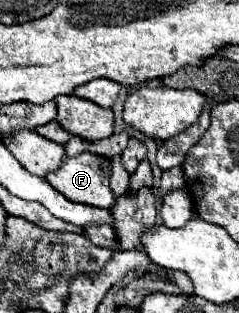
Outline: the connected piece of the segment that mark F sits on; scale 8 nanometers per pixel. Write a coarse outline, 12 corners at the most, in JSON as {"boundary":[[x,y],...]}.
{"boundary":[[67,157],[47,181],[73,203],[111,209],[109,159]]}

